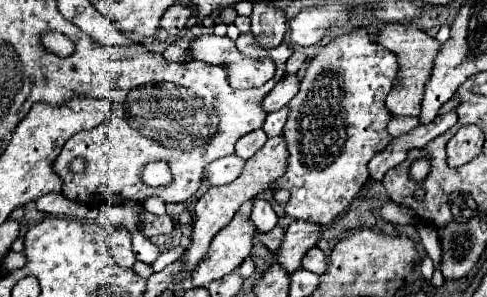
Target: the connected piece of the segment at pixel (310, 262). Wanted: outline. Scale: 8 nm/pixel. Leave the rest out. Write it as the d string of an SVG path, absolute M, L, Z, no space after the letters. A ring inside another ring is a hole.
M319 247L309 249L309 253L305 253L305 257L303 257L303 261L301 261L301 267L307 269L307 271L313 271L313 273L317 273L317 275L325 273L327 263L325 263L323 251L321 251Z

